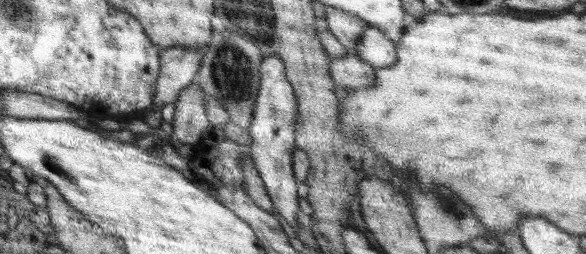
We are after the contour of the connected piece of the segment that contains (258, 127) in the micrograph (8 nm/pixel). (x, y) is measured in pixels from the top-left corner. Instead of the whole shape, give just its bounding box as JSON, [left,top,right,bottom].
[248,54,300,227]

